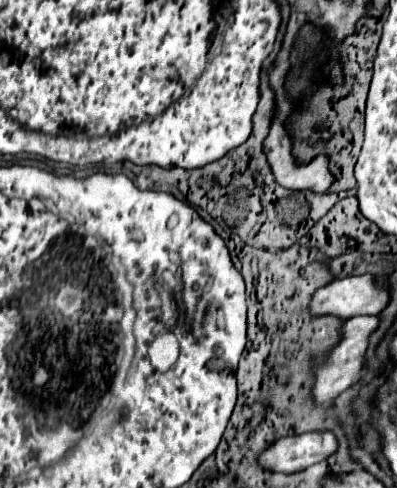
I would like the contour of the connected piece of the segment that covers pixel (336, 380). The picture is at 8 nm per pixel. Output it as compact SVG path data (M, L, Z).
M354 316L350 320L346 320L344 324L344 334L342 334L342 342L334 348L328 364L324 368L318 370L316 374L316 384L314 384L314 400L318 404L330 402L334 400L338 394L342 394L344 390L348 390L350 386L358 384L364 374L366 374L366 350L368 350L368 340L372 336L372 332L380 326L380 318L378 316Z

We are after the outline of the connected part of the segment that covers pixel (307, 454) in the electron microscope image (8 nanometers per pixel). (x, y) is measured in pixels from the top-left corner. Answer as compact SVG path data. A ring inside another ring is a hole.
M330 430L286 436L268 448L258 458L258 464L274 472L300 472L316 462L330 458L330 454L336 454L338 446L338 438Z

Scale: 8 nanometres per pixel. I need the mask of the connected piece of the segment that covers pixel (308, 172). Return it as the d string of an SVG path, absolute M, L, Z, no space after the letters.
M278 116L264 142L264 150L274 170L276 182L284 188L314 190L324 194L336 182L330 172L330 158L324 158L324 154L318 154L308 164L296 162L296 158L292 156L292 134L286 126L280 126Z

